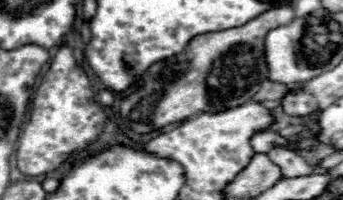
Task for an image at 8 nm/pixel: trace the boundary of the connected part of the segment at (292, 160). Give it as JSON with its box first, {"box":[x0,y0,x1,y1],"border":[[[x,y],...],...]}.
{"box":[268,146,314,178],"border":[[[276,146],[268,152],[268,158],[282,170],[282,174],[286,178],[294,178],[294,176],[306,176],[314,172],[314,164],[306,162],[298,152],[288,150],[284,146]]]}

